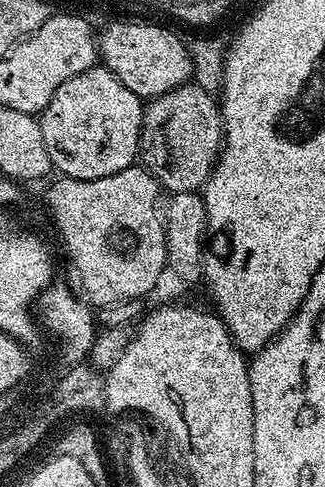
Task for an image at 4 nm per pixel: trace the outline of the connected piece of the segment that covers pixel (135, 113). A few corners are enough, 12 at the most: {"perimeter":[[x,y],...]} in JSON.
{"perimeter":[[98,65],[40,112],[70,179],[138,162],[143,100]]}

